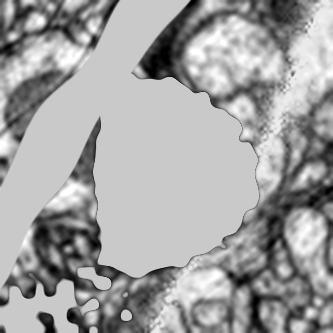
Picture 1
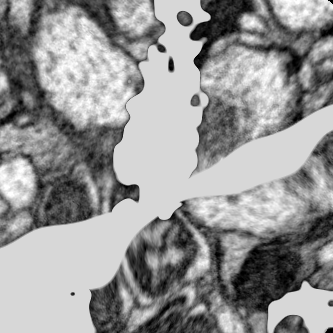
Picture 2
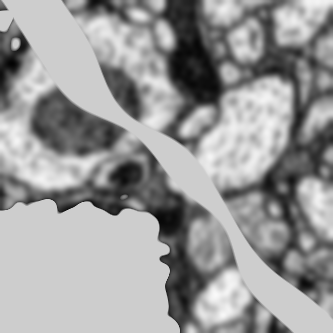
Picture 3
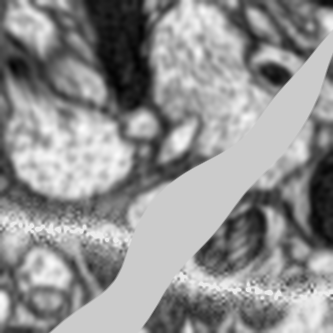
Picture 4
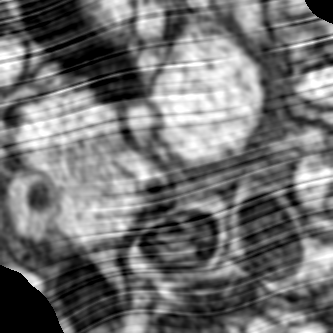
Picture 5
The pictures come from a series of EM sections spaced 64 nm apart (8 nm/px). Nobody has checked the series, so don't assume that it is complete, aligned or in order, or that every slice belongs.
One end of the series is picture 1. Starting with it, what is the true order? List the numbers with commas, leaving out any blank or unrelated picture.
1, 3, 2, 5, 4

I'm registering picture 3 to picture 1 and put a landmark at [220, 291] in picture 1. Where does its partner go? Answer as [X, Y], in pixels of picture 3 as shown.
[235, 310]

